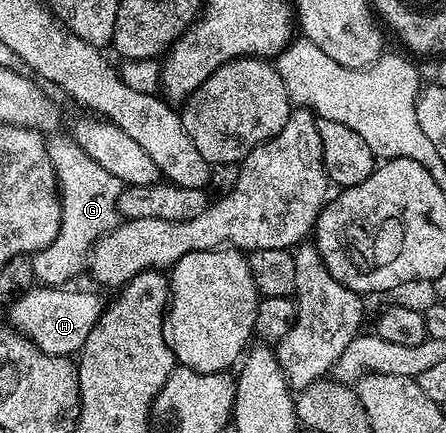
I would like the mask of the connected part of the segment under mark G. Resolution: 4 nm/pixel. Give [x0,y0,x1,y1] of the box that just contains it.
[33,145,124,287]

